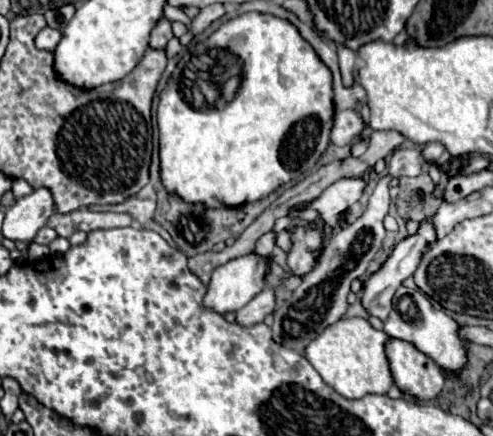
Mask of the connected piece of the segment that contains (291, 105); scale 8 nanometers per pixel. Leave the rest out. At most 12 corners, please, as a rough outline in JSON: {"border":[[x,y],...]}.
{"border":[[259,12],[187,48],[159,170],[205,208],[267,198],[329,144],[331,72]]}

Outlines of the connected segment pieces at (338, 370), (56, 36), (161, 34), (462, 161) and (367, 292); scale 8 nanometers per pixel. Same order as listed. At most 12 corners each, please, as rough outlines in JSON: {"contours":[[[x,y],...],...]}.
{"contours":[[[341,318],[305,358],[345,398],[387,394],[389,336]],[[47,26],[35,36],[39,50],[53,52],[61,32]],[[161,18],[151,32],[151,46],[165,48],[173,38],[171,22]],[[469,156],[453,158],[447,178],[461,176],[461,168],[469,164]],[[433,220],[403,238],[363,282],[363,308],[387,320],[397,286],[437,240]]]}

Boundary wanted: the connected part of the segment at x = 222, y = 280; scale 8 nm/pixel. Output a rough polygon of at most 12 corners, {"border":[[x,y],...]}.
{"border":[[249,252],[211,274],[203,304],[237,312],[265,286],[271,256]]}

